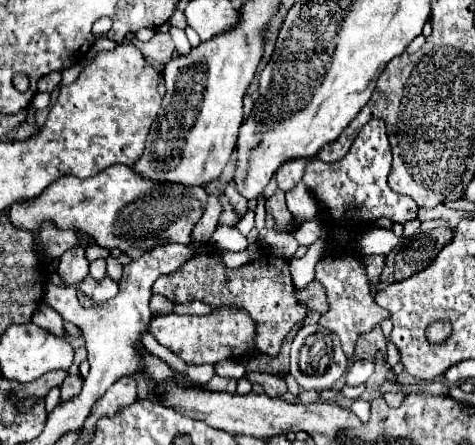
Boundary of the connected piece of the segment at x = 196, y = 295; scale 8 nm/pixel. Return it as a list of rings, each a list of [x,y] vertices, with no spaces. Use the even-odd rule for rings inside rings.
[[[262,249],[262,257],[256,263],[242,265],[238,269],[228,269],[220,263],[220,259],[212,253],[200,253],[194,259],[186,261],[174,275],[164,275],[156,279],[152,287],[154,295],[164,295],[172,303],[188,305],[192,301],[202,301],[208,305],[226,305],[248,311],[252,321],[256,323],[254,343],[256,349],[264,355],[276,357],[284,337],[290,329],[306,319],[306,307],[302,307],[294,297],[294,285],[288,271],[288,261],[272,255]]]

